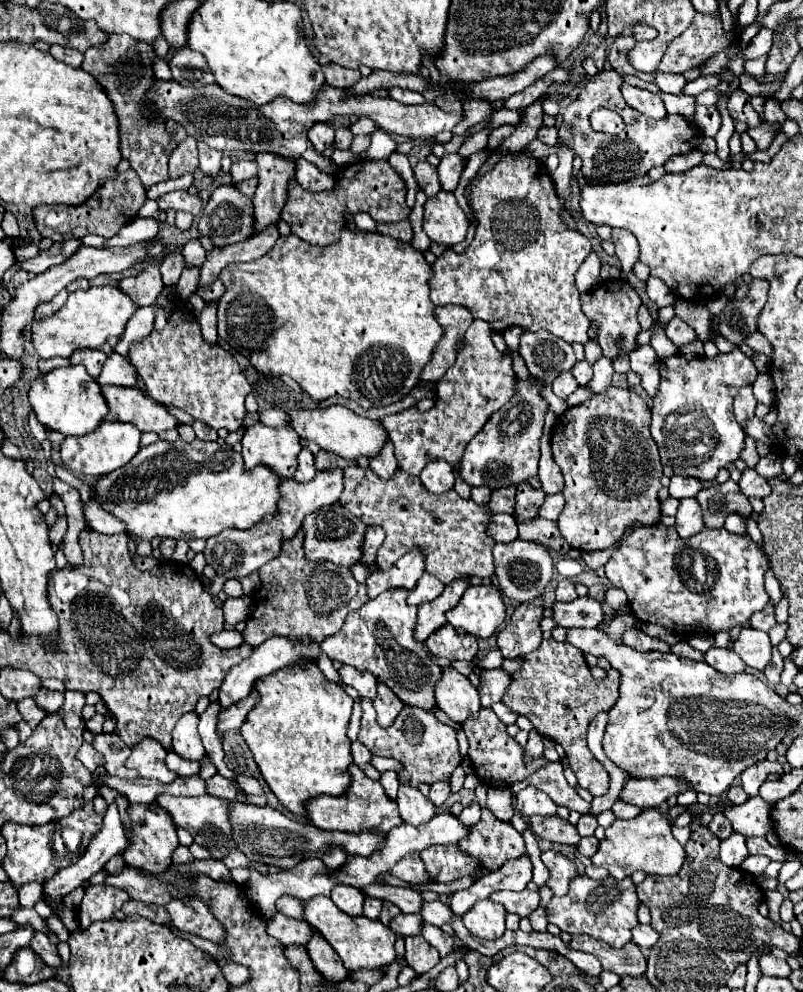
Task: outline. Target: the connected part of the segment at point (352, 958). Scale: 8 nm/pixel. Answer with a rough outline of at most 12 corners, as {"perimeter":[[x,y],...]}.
{"perimeter":[[330,897],[304,903],[306,921],[348,971],[396,959],[396,933],[350,917]]}

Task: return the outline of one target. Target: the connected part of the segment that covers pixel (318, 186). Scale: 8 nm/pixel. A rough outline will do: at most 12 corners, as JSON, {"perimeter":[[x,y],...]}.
{"perimeter":[[294,159],[294,179],[308,191],[334,187],[334,177]]}

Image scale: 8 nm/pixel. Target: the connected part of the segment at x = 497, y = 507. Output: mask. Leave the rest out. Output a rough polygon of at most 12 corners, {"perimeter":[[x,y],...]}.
{"perimeter":[[516,487],[496,489],[488,503],[492,513],[514,515]]}

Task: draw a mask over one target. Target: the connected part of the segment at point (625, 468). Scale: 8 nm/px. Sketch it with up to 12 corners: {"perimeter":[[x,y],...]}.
{"perimeter":[[608,387],[554,423],[558,529],[610,549],[660,521],[652,411]]}

